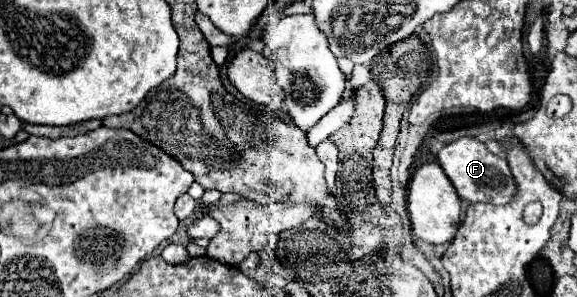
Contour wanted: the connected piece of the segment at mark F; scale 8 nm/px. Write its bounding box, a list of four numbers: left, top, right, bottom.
[437,137,515,205]

